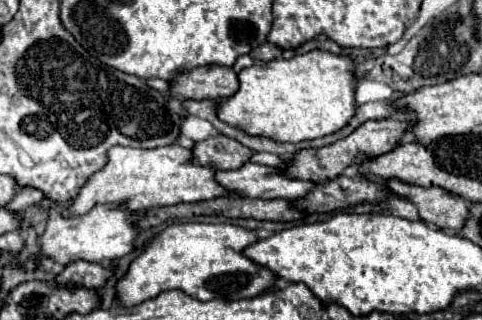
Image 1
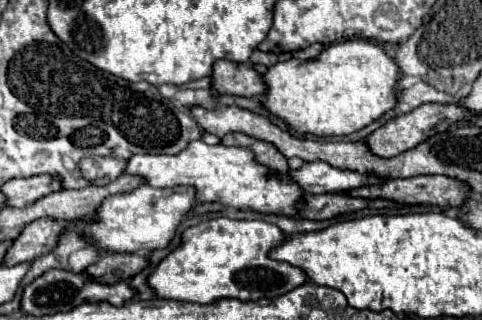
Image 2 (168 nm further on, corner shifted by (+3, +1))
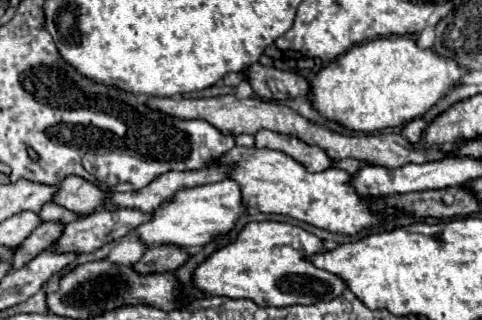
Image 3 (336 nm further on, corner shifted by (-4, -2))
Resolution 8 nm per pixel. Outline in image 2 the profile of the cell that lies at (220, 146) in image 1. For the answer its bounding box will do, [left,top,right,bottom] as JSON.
[233,132,289,172]

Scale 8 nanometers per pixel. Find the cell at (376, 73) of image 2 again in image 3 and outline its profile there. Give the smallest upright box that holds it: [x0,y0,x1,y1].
[306,37,466,133]

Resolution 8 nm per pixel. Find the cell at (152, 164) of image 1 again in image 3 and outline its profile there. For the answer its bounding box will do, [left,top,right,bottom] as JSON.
[216,147,378,235]

